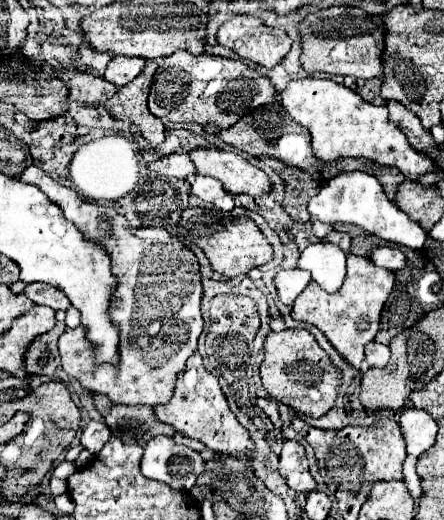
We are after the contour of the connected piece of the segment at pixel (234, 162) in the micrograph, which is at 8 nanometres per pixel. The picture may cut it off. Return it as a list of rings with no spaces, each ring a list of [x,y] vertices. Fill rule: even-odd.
[[[194,149],[188,151],[188,155],[198,175],[218,179],[224,191],[232,195],[246,193],[256,197],[272,189],[266,173],[244,161],[242,155],[238,153],[230,153],[222,149]]]

